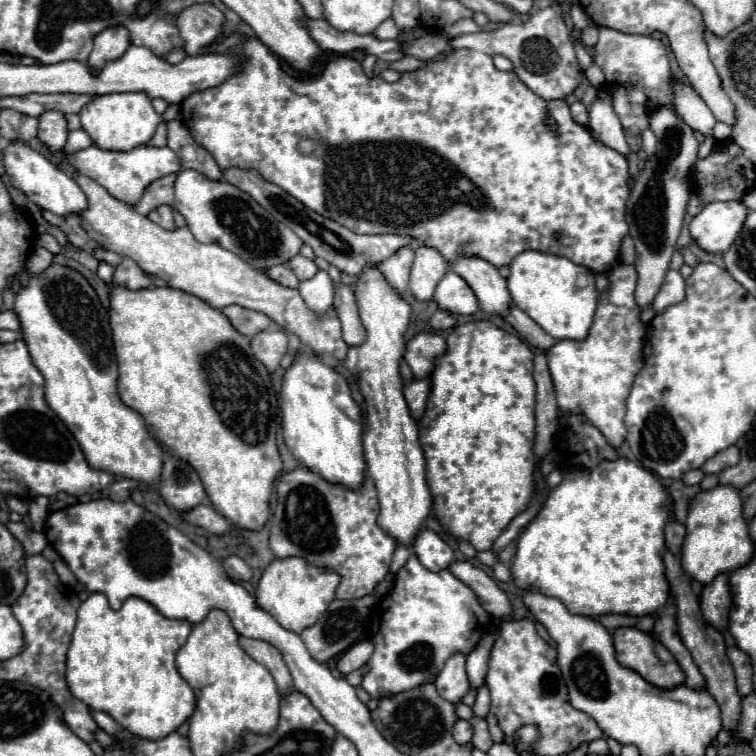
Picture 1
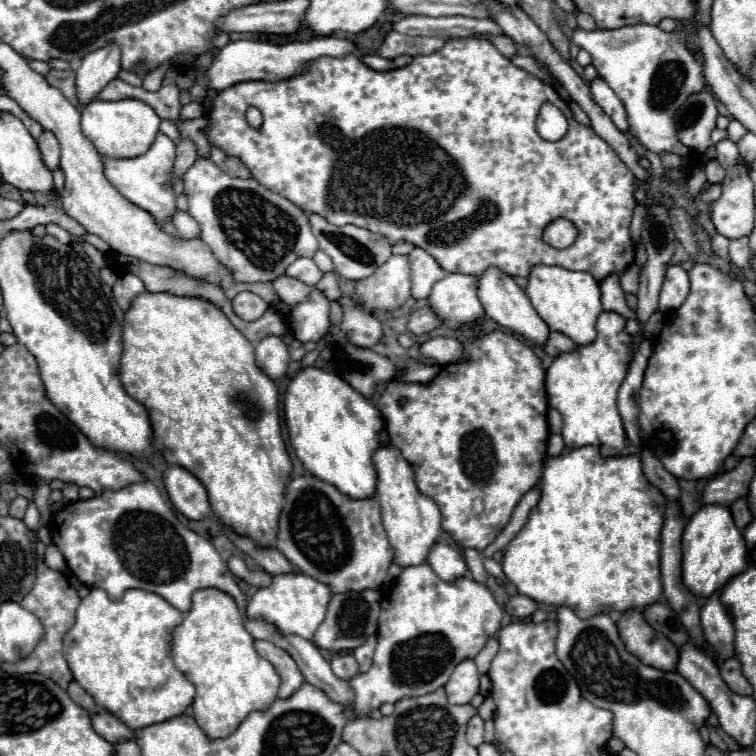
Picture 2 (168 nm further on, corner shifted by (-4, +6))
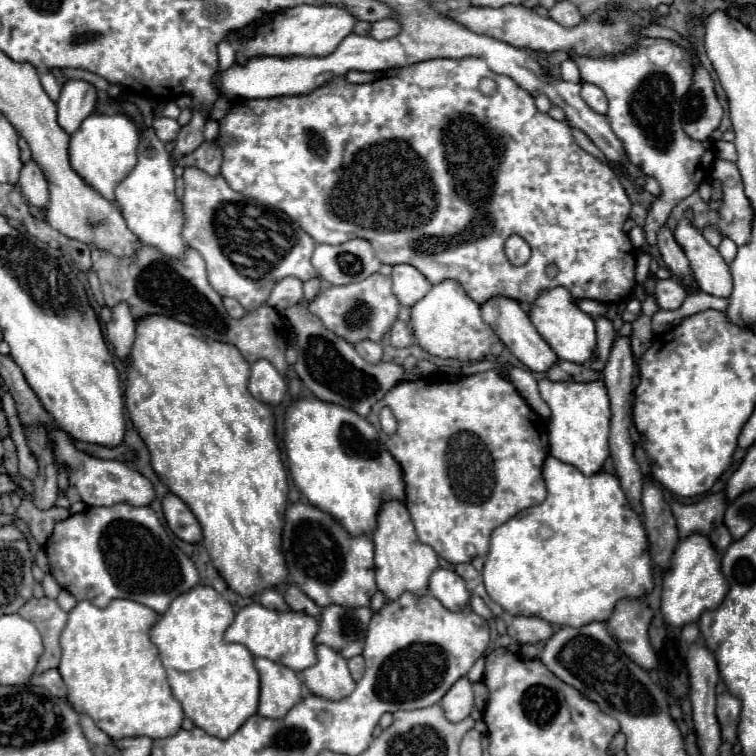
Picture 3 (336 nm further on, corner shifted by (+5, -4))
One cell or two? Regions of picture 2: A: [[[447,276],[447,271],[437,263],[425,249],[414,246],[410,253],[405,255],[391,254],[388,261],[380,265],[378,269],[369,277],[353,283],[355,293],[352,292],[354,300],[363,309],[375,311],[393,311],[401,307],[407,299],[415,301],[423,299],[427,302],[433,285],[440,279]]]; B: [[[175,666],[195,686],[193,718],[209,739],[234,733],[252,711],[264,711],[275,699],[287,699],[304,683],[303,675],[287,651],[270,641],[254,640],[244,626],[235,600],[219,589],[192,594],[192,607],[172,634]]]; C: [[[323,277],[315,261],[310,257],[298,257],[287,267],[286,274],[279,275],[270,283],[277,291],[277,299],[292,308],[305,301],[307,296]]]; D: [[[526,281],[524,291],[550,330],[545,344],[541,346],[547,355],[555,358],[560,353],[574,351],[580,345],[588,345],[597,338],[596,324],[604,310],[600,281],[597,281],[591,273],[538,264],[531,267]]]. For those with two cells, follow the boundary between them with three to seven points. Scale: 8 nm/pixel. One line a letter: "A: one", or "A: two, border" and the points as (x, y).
A: two, border (406, 255), (410, 267), (412, 298)
B: two, border (254, 640), (254, 649), (275, 669), (279, 677), (278, 697)
C: two, border (285, 274), (294, 276), (312, 287)
D: two, border (550, 331), (557, 330), (562, 332), (578, 345)

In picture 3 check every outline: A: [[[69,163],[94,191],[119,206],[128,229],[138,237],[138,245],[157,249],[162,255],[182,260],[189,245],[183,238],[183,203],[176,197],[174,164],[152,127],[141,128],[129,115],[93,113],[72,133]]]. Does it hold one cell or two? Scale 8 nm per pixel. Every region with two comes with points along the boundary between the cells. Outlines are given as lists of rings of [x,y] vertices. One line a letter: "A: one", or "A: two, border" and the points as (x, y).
A: two, border (140, 127), (136, 162), (129, 173), (114, 188), (114, 197), (118, 205)

